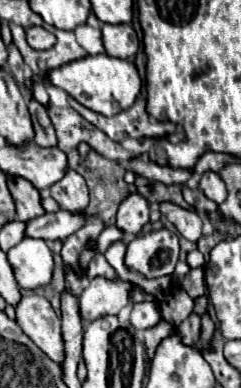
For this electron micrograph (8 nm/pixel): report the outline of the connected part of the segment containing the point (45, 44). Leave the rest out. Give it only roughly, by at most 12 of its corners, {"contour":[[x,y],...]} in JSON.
{"contour":[[41,26],[27,30],[27,42],[35,50],[47,50],[57,42],[55,34]]}

